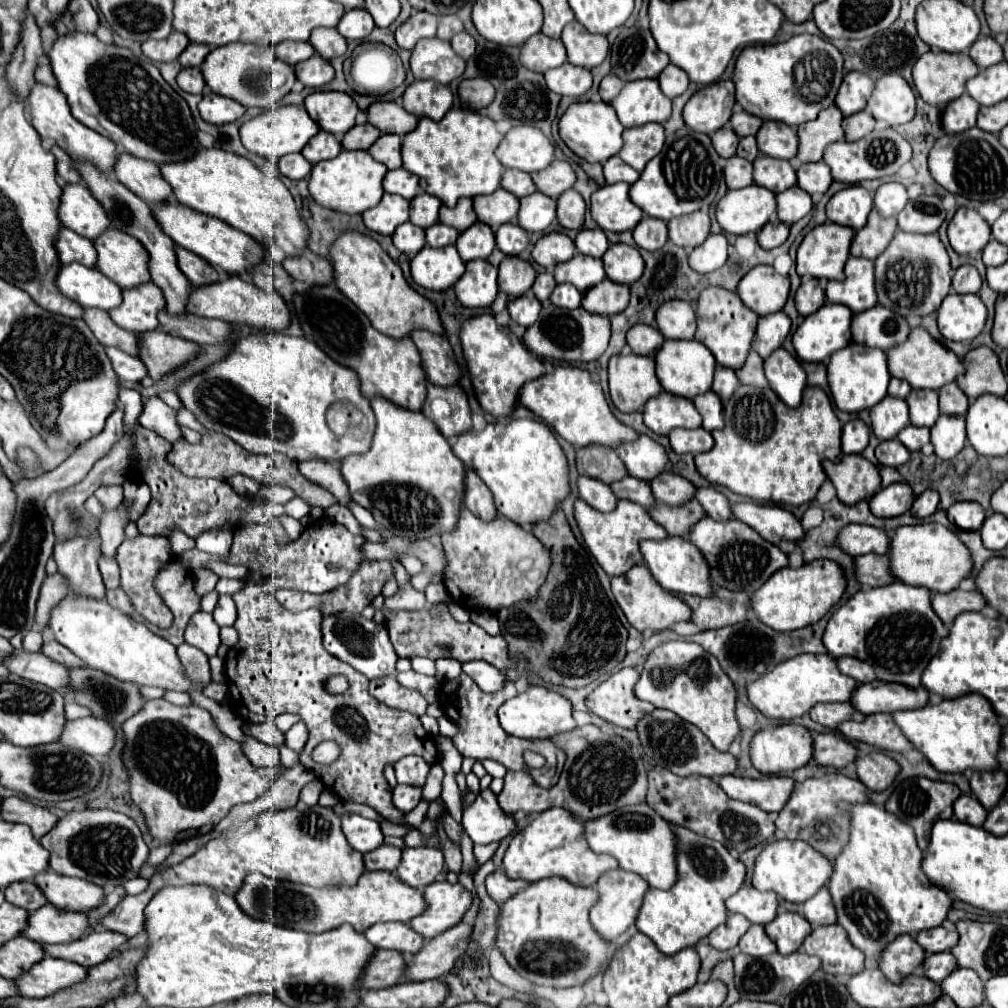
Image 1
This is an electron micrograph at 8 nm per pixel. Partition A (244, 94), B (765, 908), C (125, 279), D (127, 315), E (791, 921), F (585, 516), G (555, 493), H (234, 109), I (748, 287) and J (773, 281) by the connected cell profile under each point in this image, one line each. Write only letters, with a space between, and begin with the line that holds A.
A
B
C
D
E
F
G
H
I J

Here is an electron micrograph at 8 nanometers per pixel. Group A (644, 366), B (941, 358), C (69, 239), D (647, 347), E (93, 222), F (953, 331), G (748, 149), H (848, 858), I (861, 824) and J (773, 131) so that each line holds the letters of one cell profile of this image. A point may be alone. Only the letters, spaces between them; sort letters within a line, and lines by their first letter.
A
B
C
D
E
F
G
H I
J

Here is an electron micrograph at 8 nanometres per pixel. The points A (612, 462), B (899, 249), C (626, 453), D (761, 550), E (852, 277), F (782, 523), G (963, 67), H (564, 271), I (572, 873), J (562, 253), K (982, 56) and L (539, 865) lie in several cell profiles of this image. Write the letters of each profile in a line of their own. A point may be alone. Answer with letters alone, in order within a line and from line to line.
A
B
C
D
E
F
G
H
I L
J
K

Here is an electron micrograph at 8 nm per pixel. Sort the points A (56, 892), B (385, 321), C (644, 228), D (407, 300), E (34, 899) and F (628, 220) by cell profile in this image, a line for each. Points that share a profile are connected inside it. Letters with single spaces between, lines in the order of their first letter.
A
B D
C
E
F

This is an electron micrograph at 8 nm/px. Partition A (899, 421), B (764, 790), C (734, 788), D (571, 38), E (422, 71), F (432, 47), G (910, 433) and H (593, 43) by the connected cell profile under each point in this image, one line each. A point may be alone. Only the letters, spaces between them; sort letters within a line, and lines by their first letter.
A
B C
D H
E F
G

